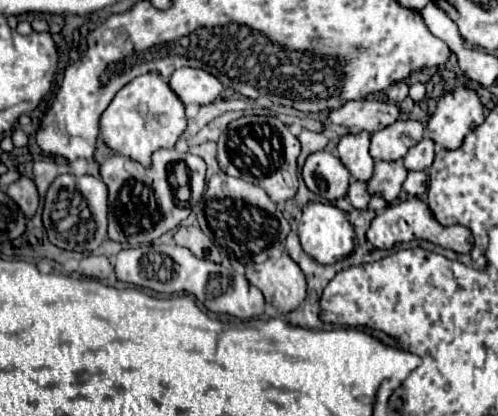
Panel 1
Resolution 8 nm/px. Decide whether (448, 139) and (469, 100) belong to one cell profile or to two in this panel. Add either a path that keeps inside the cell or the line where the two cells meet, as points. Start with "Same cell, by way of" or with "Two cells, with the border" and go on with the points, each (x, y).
Same cell, by way of (461, 120)

